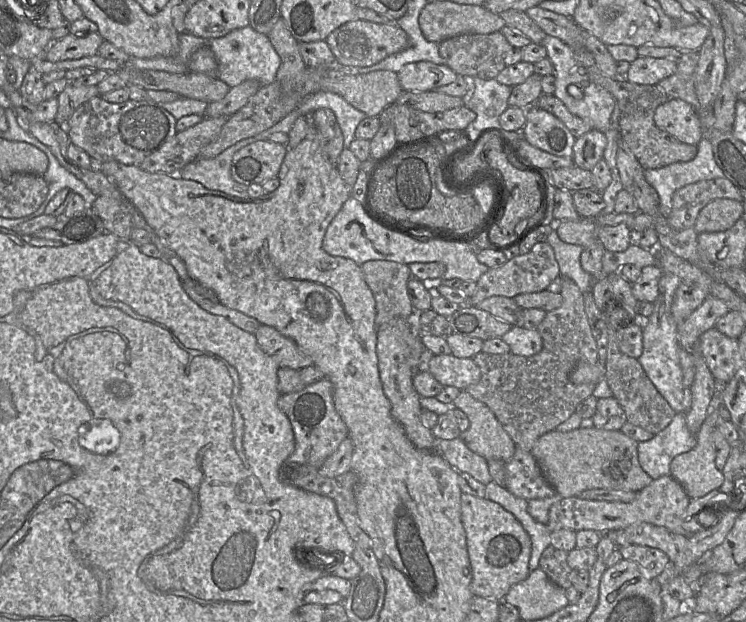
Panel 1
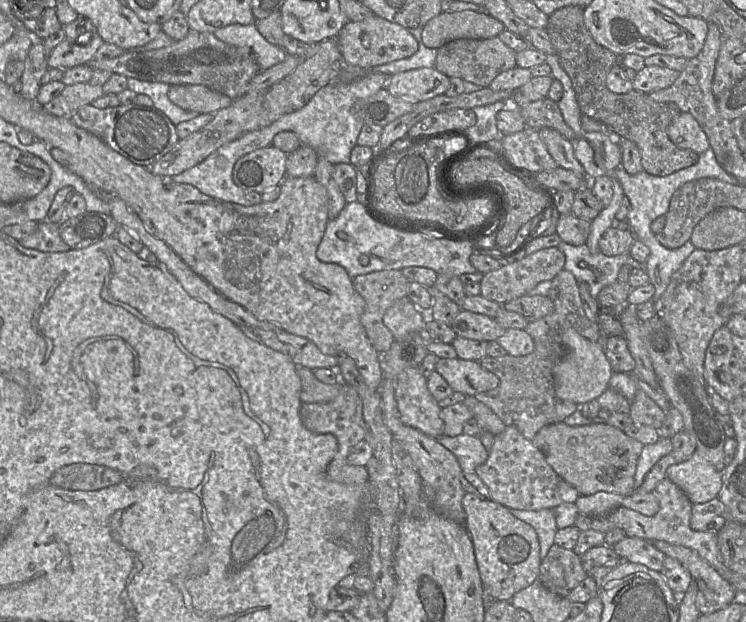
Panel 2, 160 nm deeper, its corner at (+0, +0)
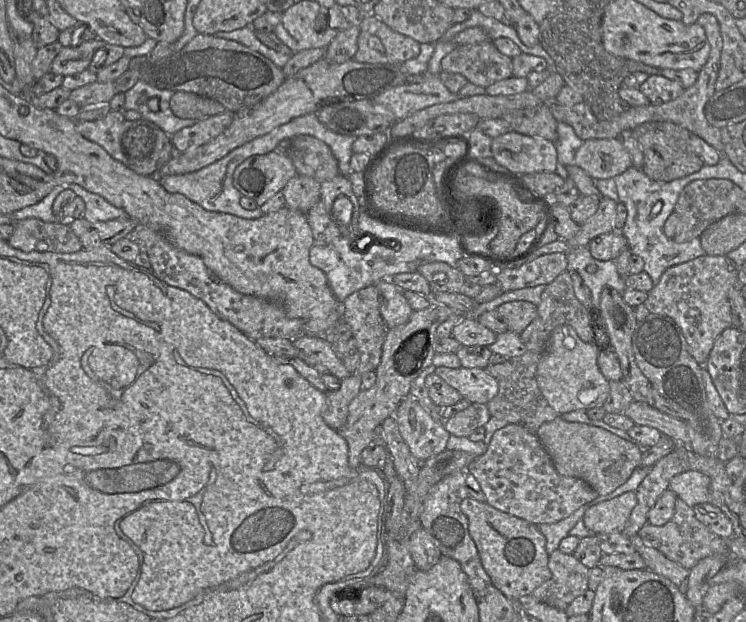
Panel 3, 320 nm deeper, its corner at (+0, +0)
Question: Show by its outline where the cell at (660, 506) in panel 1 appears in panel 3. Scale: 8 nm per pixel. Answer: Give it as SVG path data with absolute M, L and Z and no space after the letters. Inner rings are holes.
M678 498L675 502L673 517L662 526L645 524L638 532L645 544L660 551L668 559L691 570L699 561L713 555L730 555L728 541L719 537L701 523L692 507Z

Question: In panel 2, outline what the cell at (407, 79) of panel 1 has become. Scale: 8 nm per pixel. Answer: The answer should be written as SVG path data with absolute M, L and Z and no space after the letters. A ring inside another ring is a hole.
M418 68L391 76L386 84L389 93L397 98L421 102L445 95L450 78L434 68Z

